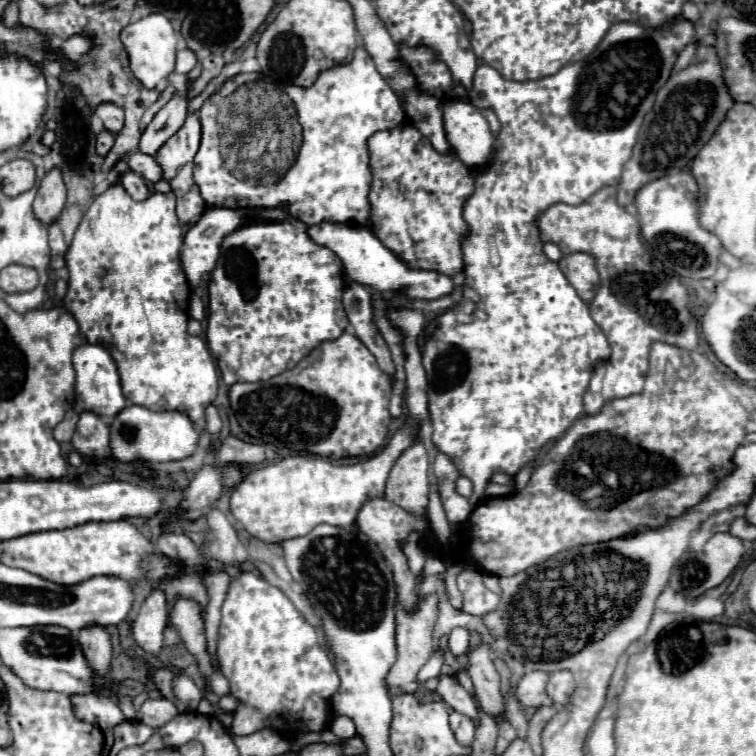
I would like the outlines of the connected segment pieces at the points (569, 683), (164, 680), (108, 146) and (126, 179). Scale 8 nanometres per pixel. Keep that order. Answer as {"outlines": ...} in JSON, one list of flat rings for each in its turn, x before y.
{"outlines":[[[568,670,552,672,550,678,548,678,548,684,546,684,546,692,554,700,554,704,558,704,558,706,568,704,570,696,574,692,574,678,572,678,572,674]],[[160,668,160,670,154,670,154,672,152,672,152,680,154,680,156,686,160,688,160,692,162,692,164,696,168,696,170,700,174,698,174,696,172,696,172,676,174,676,174,672,168,670,168,668]],[[104,130,104,132,98,136,96,152,98,152,100,156,106,156,106,154,112,150,112,146,114,146,114,134,110,134,110,132]],[[128,170,124,174,120,174,120,184,124,186,124,190,134,198,134,200,144,200,150,196,150,188,146,184,144,178,140,178,140,174]]]}

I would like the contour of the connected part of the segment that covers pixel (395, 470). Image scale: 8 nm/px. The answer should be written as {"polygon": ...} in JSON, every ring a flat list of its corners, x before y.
{"polygon":[[422,440,402,452,396,464,390,470,384,498,396,502,408,512,426,514,428,506,428,472,430,472,430,454]]}

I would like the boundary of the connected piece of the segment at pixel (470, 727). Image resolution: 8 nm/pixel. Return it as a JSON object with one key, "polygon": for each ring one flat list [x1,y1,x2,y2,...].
{"polygon":[[452,710,450,712,450,726,452,726,452,730,454,730,454,734,456,734,456,738,458,738,460,744,464,744,464,746,472,744,476,726,474,726,474,722,468,716,458,714,458,712]]}

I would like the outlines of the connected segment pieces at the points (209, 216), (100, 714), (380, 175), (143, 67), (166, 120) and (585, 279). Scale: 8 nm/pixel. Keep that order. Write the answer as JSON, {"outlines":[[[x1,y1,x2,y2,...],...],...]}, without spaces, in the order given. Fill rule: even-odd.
{"outlines":[[[208,208,202,218,188,230,188,234,184,236,184,244,182,244,182,250,180,250,180,256,182,256,182,266,184,266,184,272,188,276,188,282,192,288,198,286,198,280,202,274,210,272,214,266,216,266,216,260,218,260,218,250,220,250,220,244,224,240,226,234,230,234,232,230,236,230,240,224,244,224,248,218,252,216,250,210,230,210,230,208]],[[86,694,86,696,72,696,70,698,74,704,74,712,80,720,86,720,90,724,96,724,102,730,112,730,120,722,126,722,124,712,116,704,116,697,104,698,96,694]],[[404,122,370,136,370,230,408,266,454,276,464,270,460,240,468,234,462,204,474,190,474,176,452,152,440,154,428,138]],[[152,13,146,18,140,18,138,22,128,24,122,30,120,40,124,42,126,52,130,56,130,70,142,82,144,88,156,88,156,84,160,80,164,80,168,74,174,72,174,66,176,66,176,42,178,40,176,40,176,32,174,32,172,24,168,22,163,13]],[[188,86,182,92,174,92,172,100,154,116,150,126,144,130,140,138,140,152,154,156,160,146,182,128,188,116,188,100]],[[574,252,574,254,562,256,558,266,566,274,568,282,576,288,580,298,584,302,590,302,598,286,598,272,596,272,594,258,584,252]]]}

